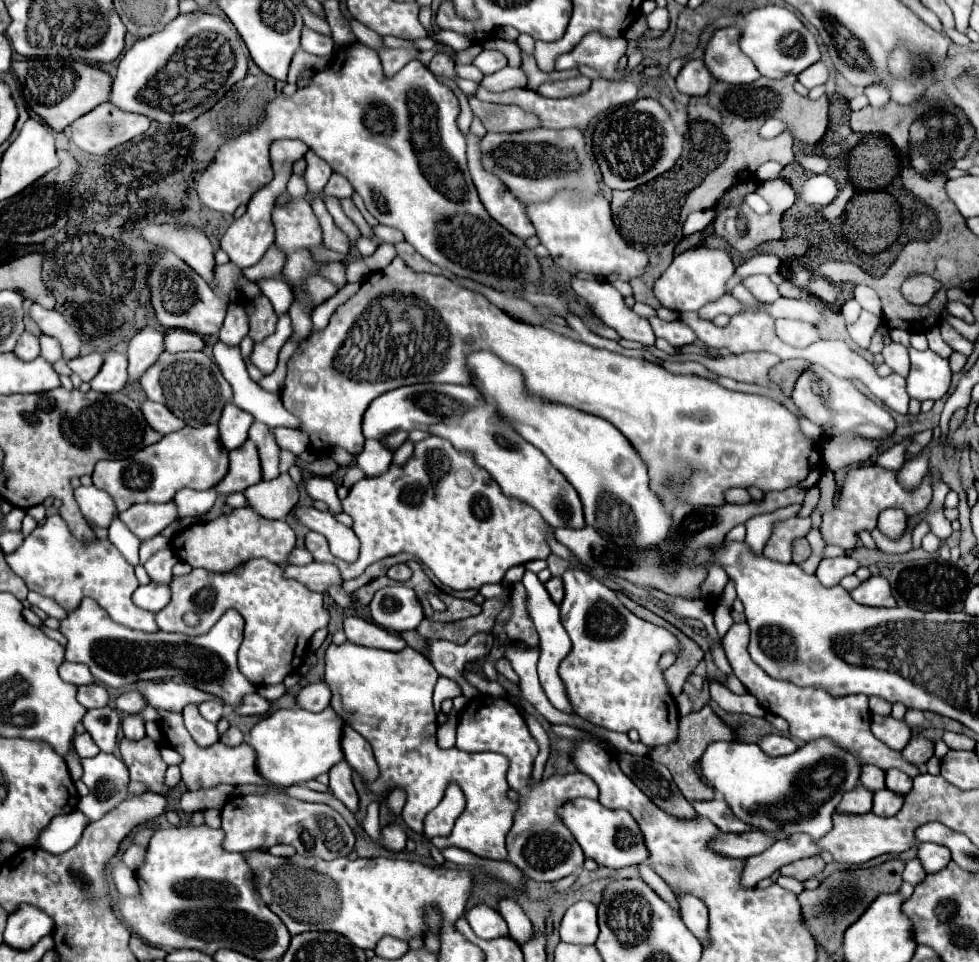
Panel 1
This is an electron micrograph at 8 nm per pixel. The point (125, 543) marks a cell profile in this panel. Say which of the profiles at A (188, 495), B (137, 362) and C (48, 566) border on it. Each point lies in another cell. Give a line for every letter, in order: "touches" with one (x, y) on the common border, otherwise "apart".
A: apart
B: apart
C: touches (120, 552)

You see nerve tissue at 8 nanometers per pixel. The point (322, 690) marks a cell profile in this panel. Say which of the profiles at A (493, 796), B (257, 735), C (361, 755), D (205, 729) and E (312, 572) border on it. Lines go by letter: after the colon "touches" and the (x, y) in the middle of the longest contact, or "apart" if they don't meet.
A: touches (330, 689)
B: touches (312, 710)
C: apart
D: apart
E: apart

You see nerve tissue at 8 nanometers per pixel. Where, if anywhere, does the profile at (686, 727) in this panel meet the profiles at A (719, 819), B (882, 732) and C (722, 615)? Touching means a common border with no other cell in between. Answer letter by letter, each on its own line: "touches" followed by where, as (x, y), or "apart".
A: touches (703, 800)
B: apart
C: apart

